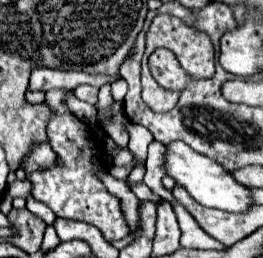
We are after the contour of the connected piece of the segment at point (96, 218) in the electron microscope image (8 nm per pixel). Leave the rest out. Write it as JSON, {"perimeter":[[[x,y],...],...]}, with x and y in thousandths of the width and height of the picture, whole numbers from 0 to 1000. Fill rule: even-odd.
{"perimeter":[[[236,349],[175,357],[175,395],[213,434],[213,450],[183,481],[183,543],[190,543],[190,566],[205,574],[205,589],[221,597],[228,636],[190,659],[167,659],[167,667],[122,667],[106,682],[129,721],[122,760],[137,775],[167,783],[213,837],[274,845],[274,853],[304,853],[304,860],[365,876],[411,938],[464,930],[471,915],[494,907],[494,884],[471,845],[456,767],[426,760],[403,736],[403,721],[350,674],[350,659],[365,643],[388,643],[380,636],[388,581],[373,581],[365,550],[327,519],[304,465],[289,450],[274,450],[274,434],[251,419]]]}

